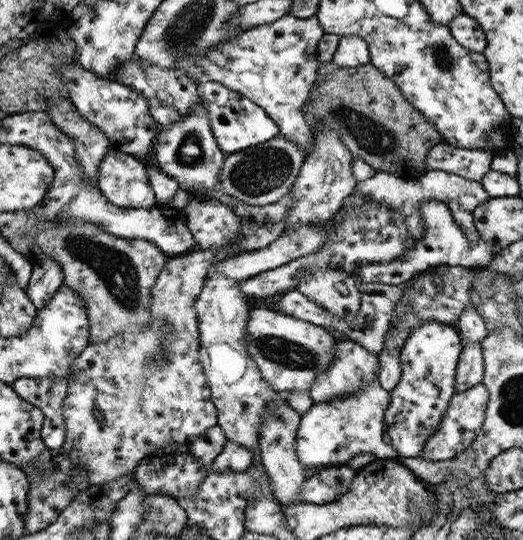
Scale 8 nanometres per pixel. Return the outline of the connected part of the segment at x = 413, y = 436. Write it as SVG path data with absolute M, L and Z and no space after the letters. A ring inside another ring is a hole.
M425 322L403 344L400 356L401 377L390 393L390 403L384 414L384 432L391 438L390 446L399 456L419 457L422 448L439 426L451 397L455 395L457 363L462 341L453 325Z

